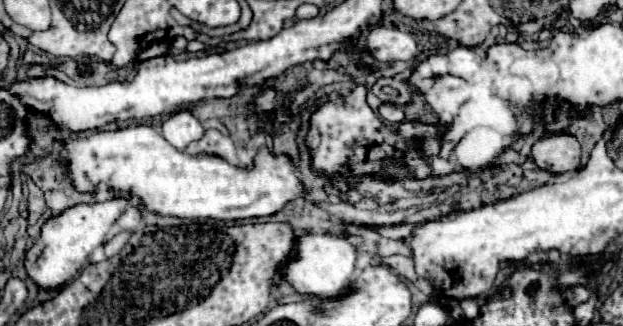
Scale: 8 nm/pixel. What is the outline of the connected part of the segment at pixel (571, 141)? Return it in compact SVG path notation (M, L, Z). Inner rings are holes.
M551 134L533 144L531 158L543 170L561 174L579 168L581 144L573 134Z

